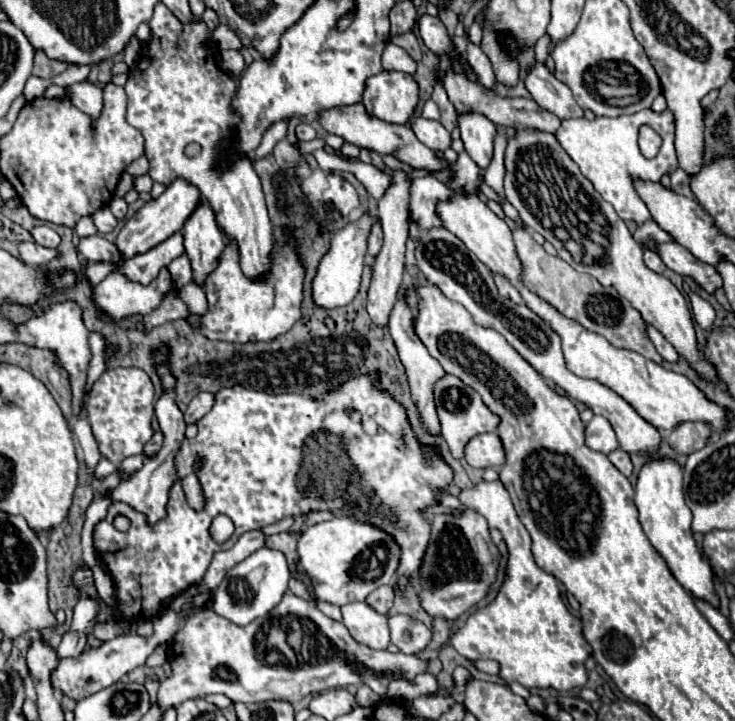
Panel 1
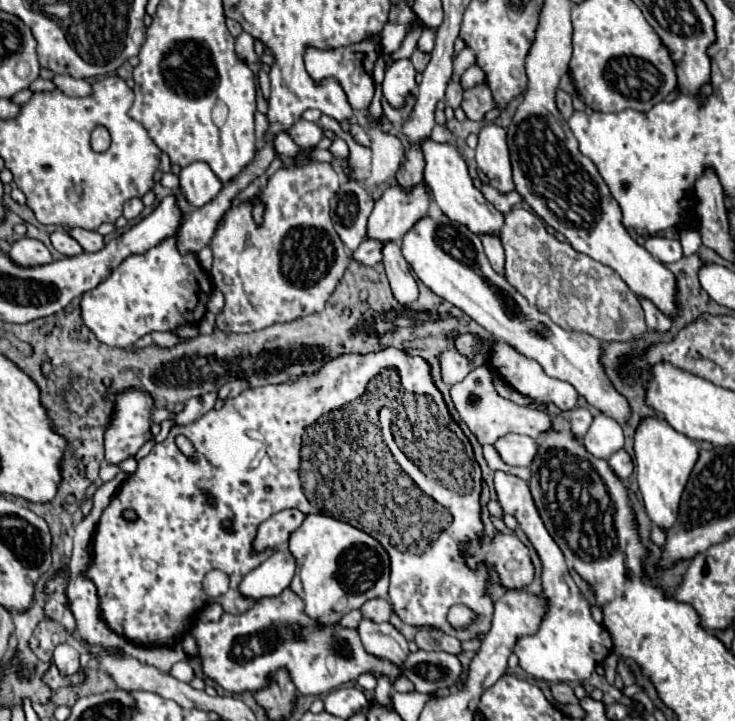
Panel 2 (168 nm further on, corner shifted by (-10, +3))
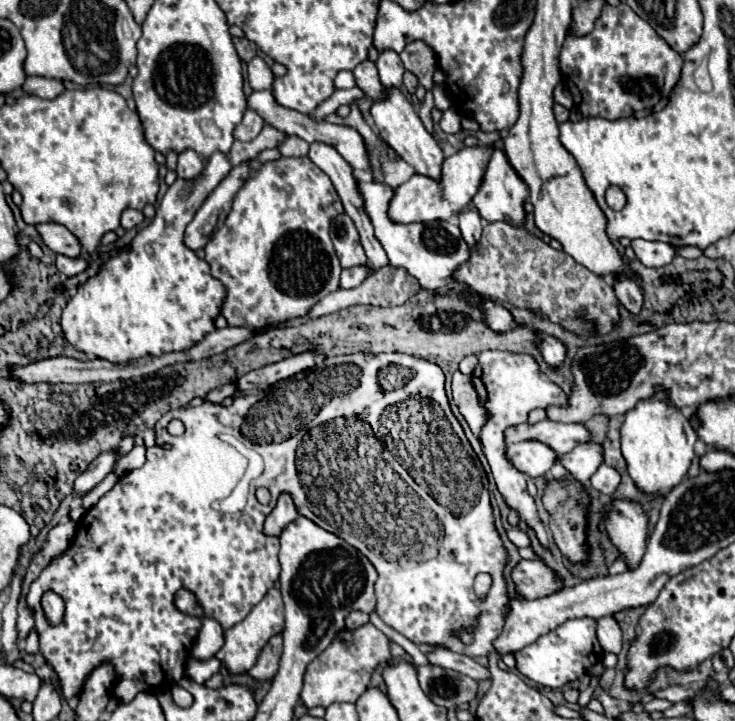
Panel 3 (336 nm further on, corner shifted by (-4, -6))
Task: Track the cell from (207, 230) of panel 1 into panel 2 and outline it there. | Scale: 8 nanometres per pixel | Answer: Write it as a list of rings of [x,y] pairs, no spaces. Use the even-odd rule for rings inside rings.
[[[194,161],[180,171],[180,189],[192,207],[202,207],[212,201],[222,189],[222,181],[214,175],[208,163]]]

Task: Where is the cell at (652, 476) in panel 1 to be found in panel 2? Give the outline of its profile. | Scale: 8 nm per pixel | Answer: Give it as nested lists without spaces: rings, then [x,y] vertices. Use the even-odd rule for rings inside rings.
[[[652,415],[652,417],[644,417],[636,427],[634,459],[636,459],[636,471],[638,471],[638,487],[640,487],[648,517],[658,527],[670,529],[676,521],[684,485],[690,477],[694,463],[698,461],[698,445],[694,443],[694,439],[674,431],[674,427],[670,427],[670,423],[664,417]]]

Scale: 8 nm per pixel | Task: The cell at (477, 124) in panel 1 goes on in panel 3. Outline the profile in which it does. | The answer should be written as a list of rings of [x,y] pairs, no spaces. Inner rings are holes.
[[[500,148],[492,150],[492,156],[486,164],[484,176],[482,176],[482,184],[476,192],[476,196],[472,198],[472,202],[478,208],[478,214],[488,220],[488,222],[496,222],[496,220],[504,220],[512,226],[520,226],[520,222],[524,220],[524,200],[528,198],[528,188],[524,188],[524,182],[520,180],[520,176],[516,176],[514,168],[508,164],[504,152]]]

